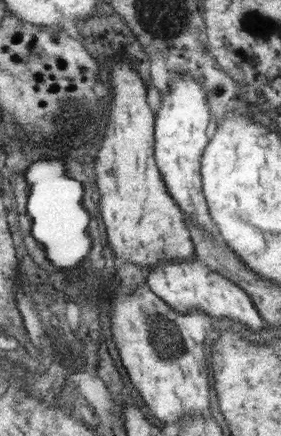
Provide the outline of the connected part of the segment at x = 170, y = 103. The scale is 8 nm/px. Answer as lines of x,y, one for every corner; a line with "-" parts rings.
172,73
174,88
168,95
161,98
160,113
157,114
157,158
162,174
170,192
177,198
178,204
184,210
185,217
196,220
200,228
212,232
218,243
223,238
218,231
213,214
210,211
209,201
205,194
205,178
203,167
206,152
209,151
210,123
212,123
213,109
209,103
209,93
205,85
194,74

